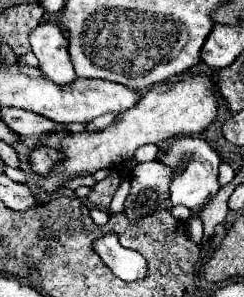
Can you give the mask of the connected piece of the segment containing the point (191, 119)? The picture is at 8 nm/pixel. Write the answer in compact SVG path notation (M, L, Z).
M193 76L193 80L165 82L149 88L149 92L139 100L137 106L117 114L113 124L101 132L77 132L67 134L61 142L63 162L53 166L53 170L36 181L46 193L57 192L63 184L77 176L89 176L97 170L111 168L133 158L135 150L143 144L159 144L177 134L197 134L207 128L217 116L217 86L207 76Z

